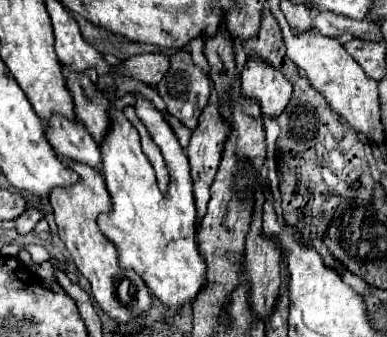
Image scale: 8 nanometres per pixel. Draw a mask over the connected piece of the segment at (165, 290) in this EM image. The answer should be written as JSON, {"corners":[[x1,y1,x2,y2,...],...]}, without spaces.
{"corners":[[136,96,136,114,152,134,154,142,160,146,168,172,170,172,170,198,164,200,158,190,156,174,142,152,138,130,124,118,122,112,112,112,112,132,106,136,102,150,104,160,104,180,108,192,112,192,112,214,100,216,102,234,116,246,118,262,122,270,134,270,164,306,180,312,186,302,196,300,196,296,206,288,206,260,200,254,196,232,196,200,192,192,192,176,188,168,188,156,184,154,178,138,164,120,164,116,146,100]]}

